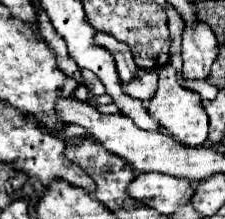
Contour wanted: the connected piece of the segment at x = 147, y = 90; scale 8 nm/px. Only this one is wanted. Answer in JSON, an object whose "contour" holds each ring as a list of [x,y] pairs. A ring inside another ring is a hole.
{"contour":[[[139,70],[135,74],[135,80],[127,82],[127,84],[121,84],[123,86],[123,92],[129,94],[131,98],[139,98],[143,102],[149,102],[157,90],[157,72],[145,72],[145,70]]]}

